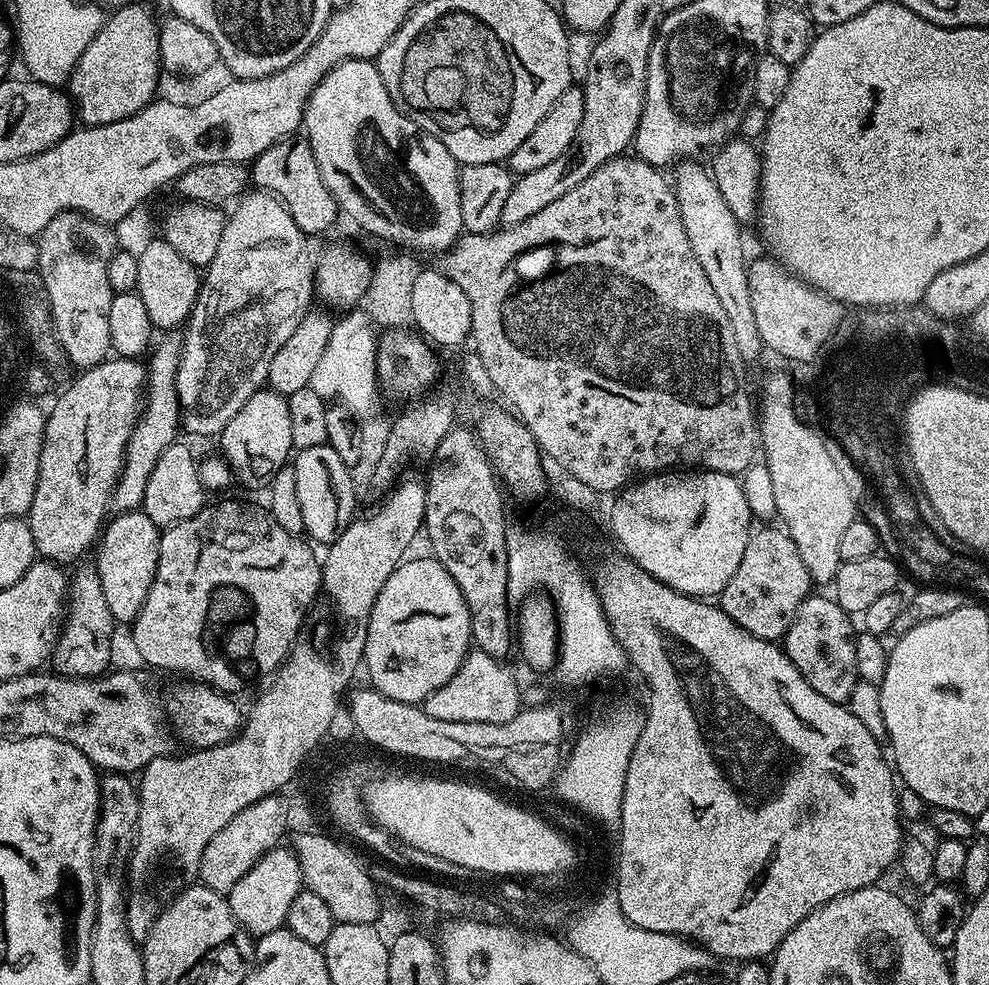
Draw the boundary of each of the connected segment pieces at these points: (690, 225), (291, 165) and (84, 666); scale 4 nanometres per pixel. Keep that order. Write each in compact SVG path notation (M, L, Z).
M689 158L677 163L674 171L676 173L671 173L670 183L676 194L686 238L690 240L690 250L694 250L698 266L702 266L714 295L718 297L718 303L730 322L730 330L734 330L734 342L741 361L756 360L765 347L758 334L758 322L754 322L754 308L750 306L744 240L740 237L741 221L736 220L730 206L726 206L726 198L722 198L718 186L712 181L711 171L705 165L703 168L700 162Z
M303 135L287 136L251 161L250 180L257 189L271 192L277 200L281 200L290 218L294 218L296 225L309 238L315 238L319 232L326 231L335 222L336 216L338 217L334 198L330 190L326 190L326 182L322 182L322 174L318 174L314 154Z
M88 566L71 573L70 587L67 589L66 615L63 617L55 648L51 652L51 667L59 675L69 678L105 675L110 668L108 663L112 660L112 628L114 629L114 621L110 606L106 606L106 594L102 594L102 582L95 567Z

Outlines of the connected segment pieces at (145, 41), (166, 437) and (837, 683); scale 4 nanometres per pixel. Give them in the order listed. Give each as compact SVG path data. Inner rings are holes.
M126 2L105 19L90 46L82 50L82 58L78 58L74 70L68 75L66 92L71 99L75 119L81 125L97 128L110 122L122 122L122 118L141 112L147 104L157 99L161 77L160 25L157 17L152 17L151 10L140 4Z
M168 334L160 345L153 347L150 352L152 361L147 361L148 379L146 395L142 400L142 411L135 428L132 429L128 444L124 447L124 465L120 477L116 480L116 489L112 491L111 507L117 513L135 512L144 503L146 482L154 470L154 462L166 450L166 446L177 443L176 431L181 431L180 403L176 389L176 375L180 369L180 350L182 340L179 335ZM156 348L156 349L155 349Z
M809 594L798 606L791 617L792 624L784 631L782 647L790 662L794 662L798 674L802 674L802 678L806 678L806 682L822 694L822 698L847 705L858 682L858 665L854 662L857 633L852 632L853 617L844 612L831 595L816 595Z

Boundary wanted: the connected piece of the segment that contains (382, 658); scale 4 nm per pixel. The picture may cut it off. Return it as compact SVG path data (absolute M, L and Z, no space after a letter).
M434 558L412 559L401 562L380 588L368 619L363 667L371 687L386 698L420 704L454 678L473 642L470 610L458 582Z

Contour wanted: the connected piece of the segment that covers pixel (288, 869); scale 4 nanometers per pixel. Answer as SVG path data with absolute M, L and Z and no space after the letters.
M288 846L271 848L248 873L238 881L234 890L226 893L226 899L234 918L249 936L259 938L285 927L294 898L304 888L302 870L295 852Z

